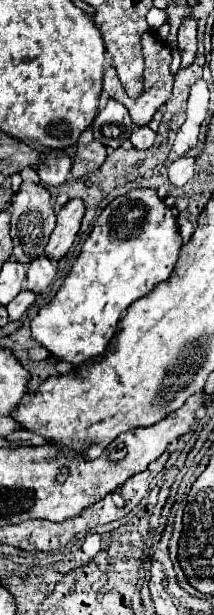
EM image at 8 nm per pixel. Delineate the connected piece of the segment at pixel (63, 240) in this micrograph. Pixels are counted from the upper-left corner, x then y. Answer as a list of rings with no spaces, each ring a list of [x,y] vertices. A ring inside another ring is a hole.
[[[81,198],[69,200],[57,212],[57,226],[51,232],[49,242],[45,246],[45,256],[51,262],[57,262],[57,260],[61,260],[67,254],[67,250],[75,242],[75,236],[79,232],[81,220],[83,220],[83,214],[85,214],[85,204],[81,202]]]

